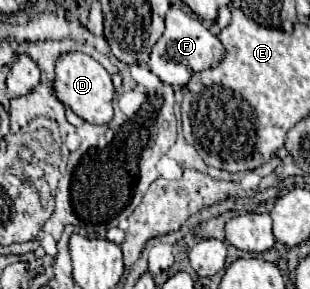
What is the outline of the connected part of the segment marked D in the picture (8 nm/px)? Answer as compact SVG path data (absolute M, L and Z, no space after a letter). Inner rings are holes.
M80 51L62 53L56 59L56 79L54 79L54 95L64 107L72 107L72 111L88 123L110 123L112 119L112 97L114 85L110 73L90 55Z

